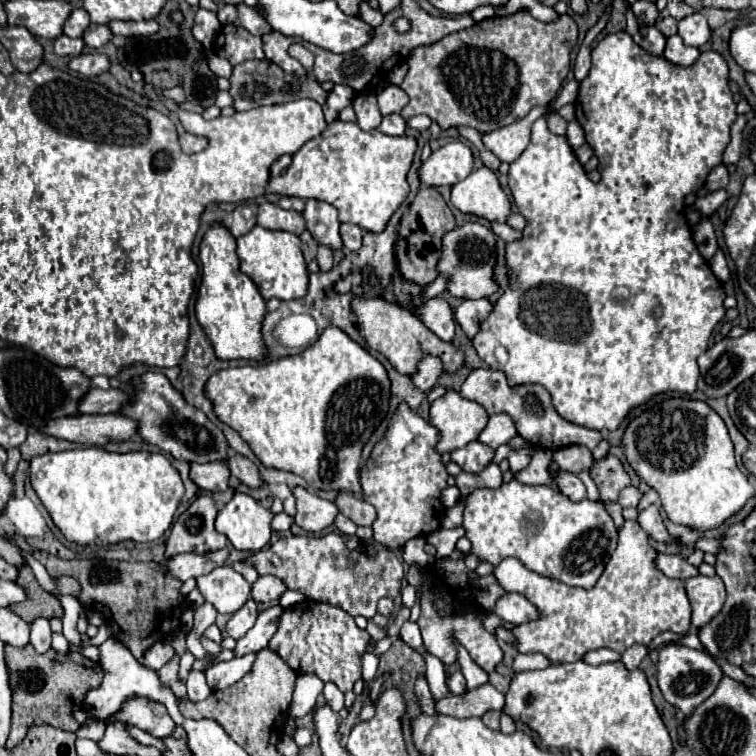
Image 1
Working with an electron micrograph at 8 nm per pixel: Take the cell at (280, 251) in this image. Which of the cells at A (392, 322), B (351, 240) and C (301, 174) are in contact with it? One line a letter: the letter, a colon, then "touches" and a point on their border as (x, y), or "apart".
A: apart
B: apart
C: apart

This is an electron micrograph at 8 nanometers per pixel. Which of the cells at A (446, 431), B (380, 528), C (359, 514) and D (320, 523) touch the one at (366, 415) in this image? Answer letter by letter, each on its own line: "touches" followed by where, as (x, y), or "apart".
A: apart
B: touches (360, 482)
C: touches (350, 492)
D: touches (313, 491)

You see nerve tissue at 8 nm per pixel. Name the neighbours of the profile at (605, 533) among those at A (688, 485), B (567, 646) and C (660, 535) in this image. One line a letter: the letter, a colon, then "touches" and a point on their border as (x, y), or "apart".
A: apart
B: touches (562, 581)
C: apart

